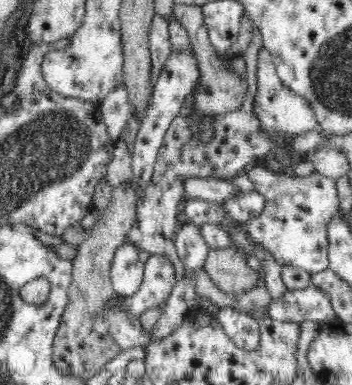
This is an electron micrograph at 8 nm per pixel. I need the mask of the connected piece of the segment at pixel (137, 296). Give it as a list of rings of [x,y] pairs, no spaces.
[[[168,254],[150,255],[145,262],[141,286],[134,295],[119,298],[119,310],[138,318],[146,309],[167,303],[176,284],[176,267]]]

